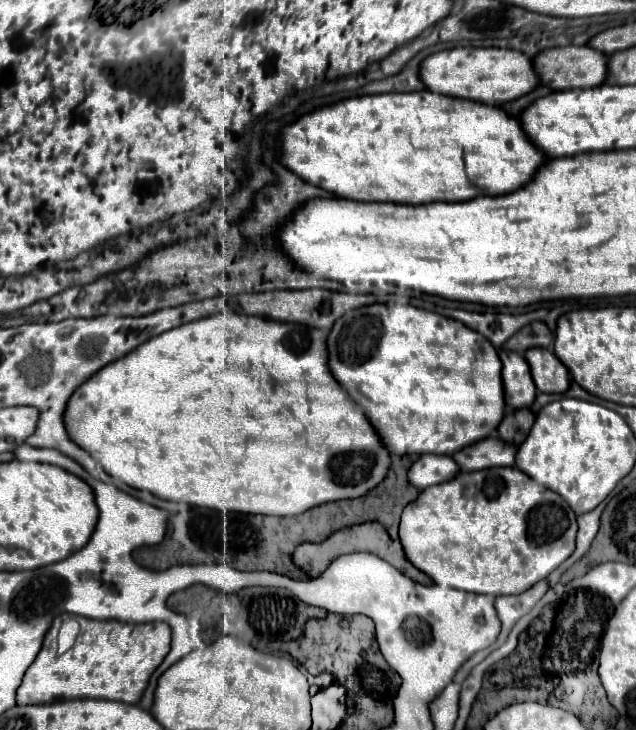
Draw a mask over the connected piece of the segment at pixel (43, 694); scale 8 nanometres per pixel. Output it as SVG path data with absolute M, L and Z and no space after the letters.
M64 616L54 618L34 664L26 670L16 694L18 704L44 704L64 698L108 698L136 704L148 686L148 678L170 650L172 630L166 622L128 624L120 620L102 622L82 618L78 620L80 634L74 646L68 652L58 654L56 636L62 620Z

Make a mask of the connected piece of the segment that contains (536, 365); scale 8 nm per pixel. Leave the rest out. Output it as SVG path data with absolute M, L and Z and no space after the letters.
M528 348L524 358L530 366L532 380L540 392L564 394L570 386L570 376L566 366L548 348Z

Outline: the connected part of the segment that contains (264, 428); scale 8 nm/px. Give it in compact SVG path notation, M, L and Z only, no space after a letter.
M220 312L208 318L182 324L174 330L154 336L152 340L144 342L140 348L136 348L128 356L122 356L110 362L108 366L94 372L82 386L78 386L64 410L66 432L80 448L84 448L94 458L94 462L100 466L102 472L106 472L118 482L124 482L130 488L150 492L156 498L170 500L170 502L184 502L190 506L242 512L242 514L296 516L326 502L334 502L342 498L358 498L384 480L390 466L390 454L378 440L374 428L370 428L360 408L352 404L348 396L344 396L344 390L332 378L326 366L324 338L326 338L324 330L304 328L300 324L280 324L274 320L264 320L258 316L244 316L234 312Z

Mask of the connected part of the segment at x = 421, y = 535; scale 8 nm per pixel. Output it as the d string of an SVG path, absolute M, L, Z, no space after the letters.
M488 468L488 470L480 470L480 472L460 472L458 476L454 476L448 482L430 486L426 490L420 492L418 500L408 504L402 512L400 518L400 544L404 548L406 558L424 574L428 574L432 578L432 584L438 586L448 586L448 588L456 588L460 592L468 592L468 594L480 594L480 596L494 596L494 600L498 596L505 594L522 594L524 590L528 590L532 584L536 584L538 580L546 578L552 570L556 570L572 552L574 552L574 538L576 538L576 514L574 510L562 500L562 496L558 496L556 492L536 484L532 478L528 478L524 472L520 472L518 468Z

